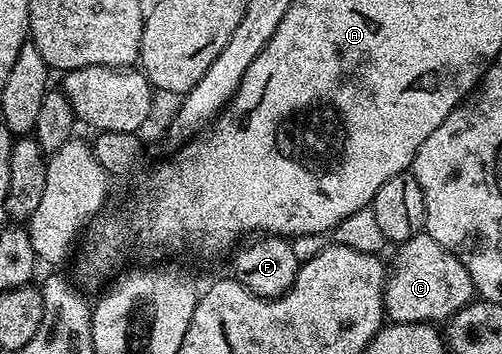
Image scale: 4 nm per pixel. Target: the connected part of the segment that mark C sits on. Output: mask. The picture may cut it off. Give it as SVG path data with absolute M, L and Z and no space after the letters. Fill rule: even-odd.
M426 233L415 234L398 244L397 251L399 260L395 271L393 267L390 272L385 292L385 315L390 322L439 325L472 302L476 289L465 265L461 265L453 253L437 245L433 237Z

